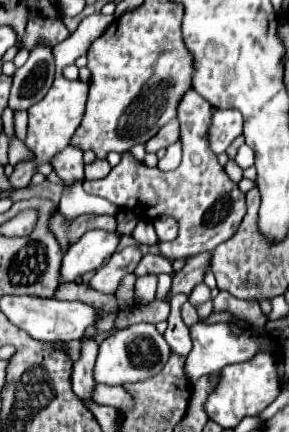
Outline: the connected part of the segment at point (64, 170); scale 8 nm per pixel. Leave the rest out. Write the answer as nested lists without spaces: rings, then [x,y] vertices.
[[[65,147],[51,161],[53,171],[61,177],[65,187],[71,187],[77,181],[85,181],[83,177],[83,151],[77,147]]]

